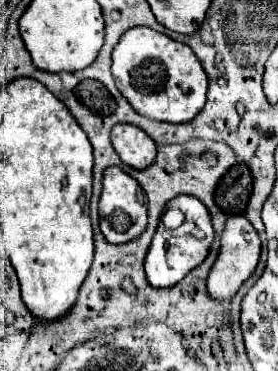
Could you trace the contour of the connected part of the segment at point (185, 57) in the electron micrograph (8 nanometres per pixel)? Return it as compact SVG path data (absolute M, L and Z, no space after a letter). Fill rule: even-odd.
M139 26L127 30L113 50L113 78L119 92L141 114L159 122L191 122L205 106L207 74L187 44Z

